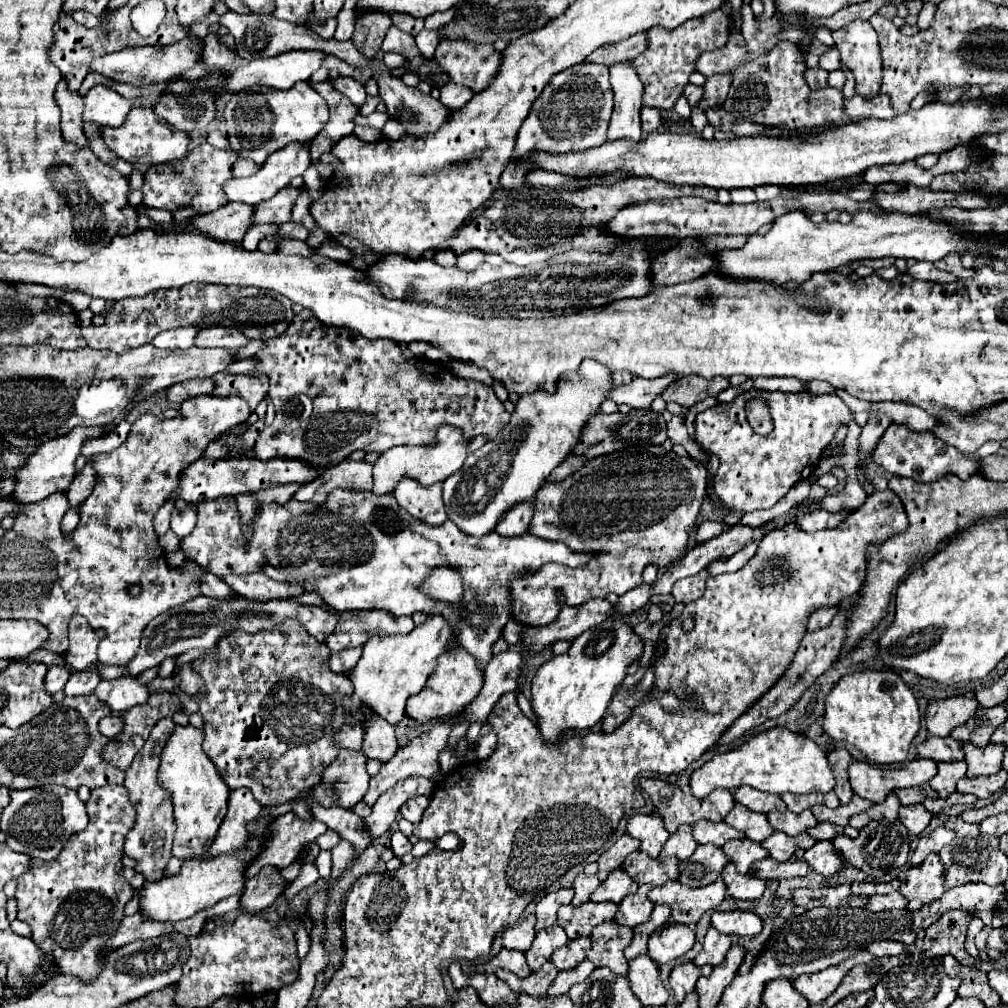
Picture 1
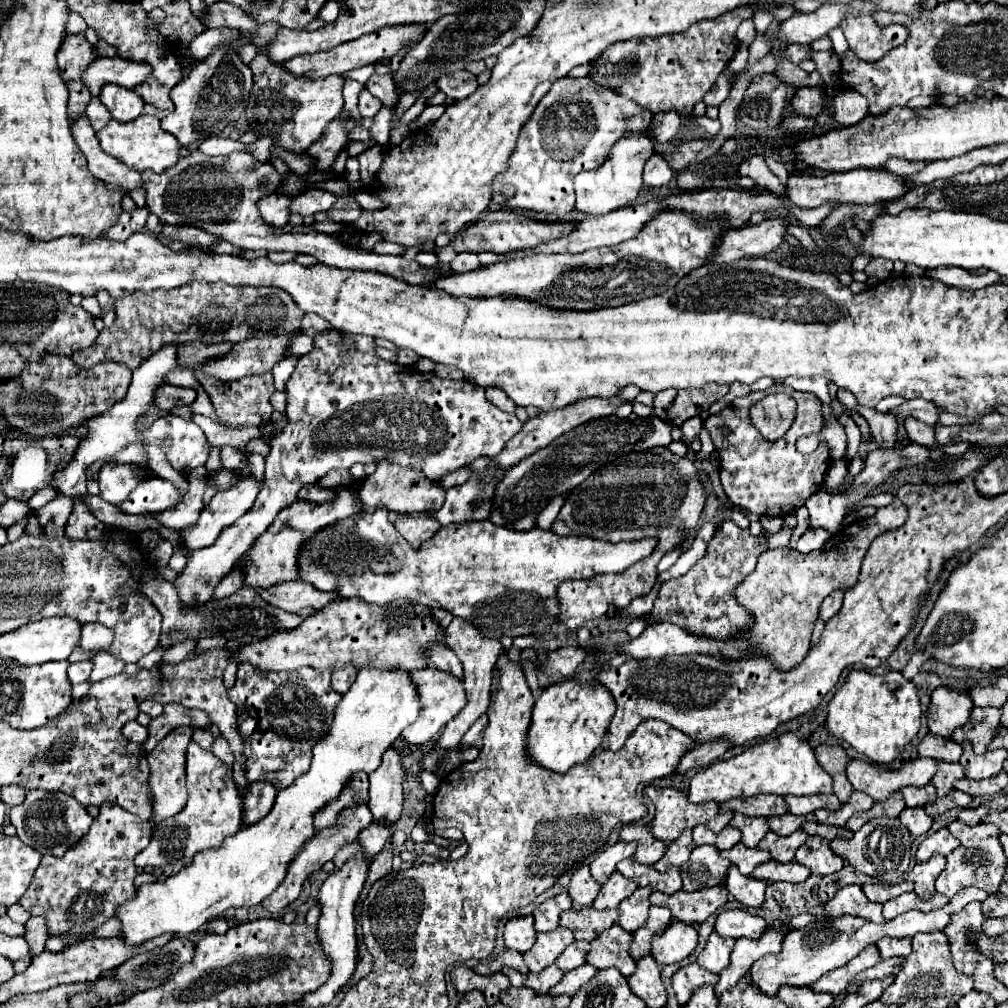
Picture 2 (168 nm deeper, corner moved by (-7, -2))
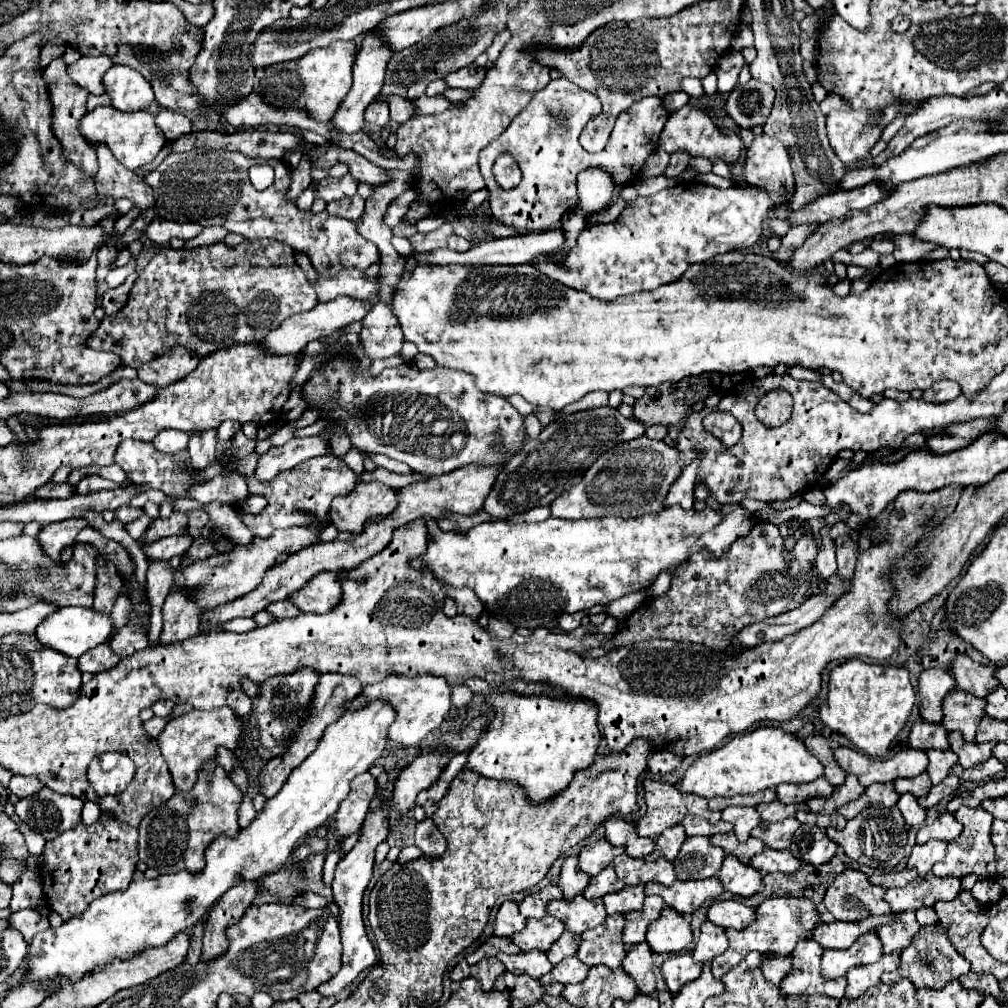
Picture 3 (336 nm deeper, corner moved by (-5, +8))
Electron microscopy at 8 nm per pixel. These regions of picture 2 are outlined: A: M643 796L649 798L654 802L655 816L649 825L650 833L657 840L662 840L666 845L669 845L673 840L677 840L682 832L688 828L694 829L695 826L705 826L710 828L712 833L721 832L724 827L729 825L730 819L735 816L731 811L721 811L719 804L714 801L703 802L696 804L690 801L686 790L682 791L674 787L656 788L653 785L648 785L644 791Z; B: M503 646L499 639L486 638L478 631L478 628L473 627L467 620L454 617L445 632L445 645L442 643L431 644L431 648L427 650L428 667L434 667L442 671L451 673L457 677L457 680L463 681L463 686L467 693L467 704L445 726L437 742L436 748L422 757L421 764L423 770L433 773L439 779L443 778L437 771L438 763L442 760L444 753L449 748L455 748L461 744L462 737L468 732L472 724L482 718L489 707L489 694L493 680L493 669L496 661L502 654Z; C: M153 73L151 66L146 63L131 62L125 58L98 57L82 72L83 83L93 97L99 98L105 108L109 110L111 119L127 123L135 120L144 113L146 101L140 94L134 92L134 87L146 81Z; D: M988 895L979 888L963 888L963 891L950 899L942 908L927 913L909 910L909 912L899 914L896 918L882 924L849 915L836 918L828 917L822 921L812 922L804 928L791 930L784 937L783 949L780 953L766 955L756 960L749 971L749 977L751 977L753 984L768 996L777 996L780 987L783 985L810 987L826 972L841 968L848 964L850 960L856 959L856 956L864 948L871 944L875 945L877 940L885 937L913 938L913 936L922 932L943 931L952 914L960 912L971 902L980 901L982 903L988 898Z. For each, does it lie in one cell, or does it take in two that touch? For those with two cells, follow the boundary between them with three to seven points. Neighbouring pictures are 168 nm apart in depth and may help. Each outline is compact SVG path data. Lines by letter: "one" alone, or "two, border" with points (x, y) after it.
A: one
B: two, border (445, 645), (459, 659), (463, 671), (463, 680)
C: two, border (133, 89), (109, 82), (100, 90), (99, 97)
D: one

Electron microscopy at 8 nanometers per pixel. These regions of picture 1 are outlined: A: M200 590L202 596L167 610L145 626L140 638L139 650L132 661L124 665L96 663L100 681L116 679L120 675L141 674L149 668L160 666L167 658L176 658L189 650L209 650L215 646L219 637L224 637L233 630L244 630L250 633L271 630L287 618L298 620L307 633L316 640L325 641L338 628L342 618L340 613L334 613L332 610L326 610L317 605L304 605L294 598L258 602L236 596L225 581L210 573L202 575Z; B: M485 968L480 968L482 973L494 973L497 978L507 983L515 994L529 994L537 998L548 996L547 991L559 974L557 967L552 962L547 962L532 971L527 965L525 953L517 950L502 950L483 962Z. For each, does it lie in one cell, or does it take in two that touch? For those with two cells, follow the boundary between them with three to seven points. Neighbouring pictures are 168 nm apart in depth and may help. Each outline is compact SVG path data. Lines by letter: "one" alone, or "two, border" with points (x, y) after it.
A: two, border (202, 595), (209, 595), (219, 600), (236, 597)
B: two, border (532, 971), (524, 977), (518, 977), (506, 968), (498, 968), (493, 972)

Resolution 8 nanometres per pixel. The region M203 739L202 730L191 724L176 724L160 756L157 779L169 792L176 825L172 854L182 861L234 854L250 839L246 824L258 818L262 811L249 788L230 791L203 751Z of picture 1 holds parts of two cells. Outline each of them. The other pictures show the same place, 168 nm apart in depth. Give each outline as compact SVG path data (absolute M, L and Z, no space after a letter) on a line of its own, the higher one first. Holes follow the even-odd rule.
M176 724L160 756L157 779L160 786L169 792L176 825L172 854L182 861L201 858L207 852L228 810L230 788L203 751L203 739L202 730L191 724Z
M249 788L230 791L227 813L223 817L222 824L219 825L213 845L202 857L211 858L234 854L244 847L250 839L246 824L258 818L261 808L261 804L253 798Z

